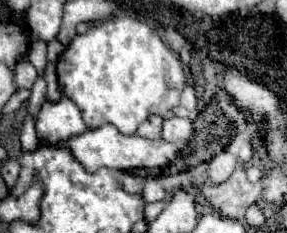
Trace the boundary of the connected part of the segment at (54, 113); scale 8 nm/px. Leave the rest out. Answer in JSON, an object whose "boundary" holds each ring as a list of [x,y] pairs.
{"boundary":[[[63,96],[57,102],[51,102],[51,100],[43,102],[41,110],[35,114],[35,130],[41,142],[61,144],[85,132],[87,126],[75,102]]]}

